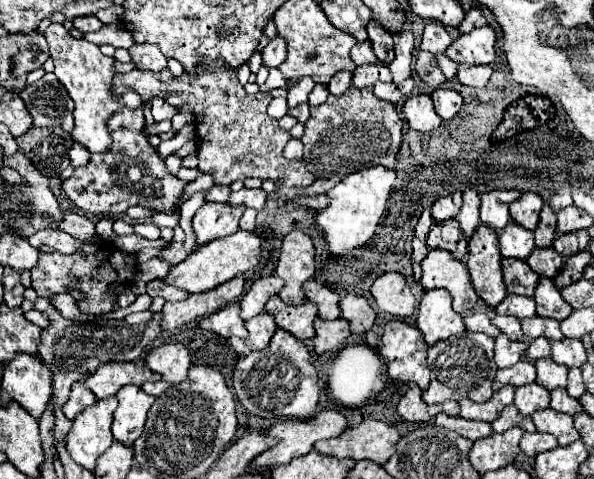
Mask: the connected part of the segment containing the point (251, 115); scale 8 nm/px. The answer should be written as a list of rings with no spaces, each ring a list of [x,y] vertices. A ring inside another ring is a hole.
[[[214,59],[212,63],[198,65],[194,73],[182,73],[180,79],[174,79],[170,69],[162,69],[160,73],[132,69],[128,73],[118,73],[114,79],[116,95],[122,95],[128,89],[140,93],[144,101],[160,95],[174,107],[188,105],[196,115],[196,137],[200,141],[198,147],[198,167],[204,173],[210,173],[214,181],[220,185],[230,185],[232,181],[244,177],[272,179],[278,185],[306,189],[316,181],[314,173],[310,173],[304,161],[290,161],[282,155],[284,145],[290,141],[290,133],[284,131],[276,119],[268,115],[268,103],[272,95],[248,95],[246,89],[238,81],[236,69],[232,69],[222,59]]]

